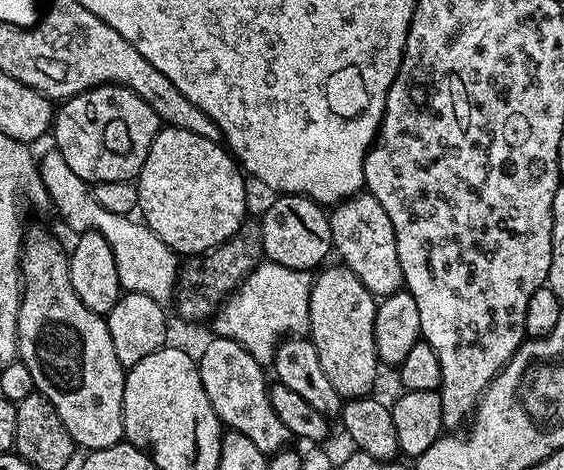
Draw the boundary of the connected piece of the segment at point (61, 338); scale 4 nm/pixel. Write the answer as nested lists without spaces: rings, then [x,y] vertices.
[[[26,228],[25,236],[21,243],[21,302],[19,303],[19,323],[17,324],[17,355],[19,360],[31,371],[31,379],[36,392],[41,393],[59,411],[59,419],[63,419],[63,427],[71,435],[74,446],[82,450],[92,451],[122,444],[125,436],[125,424],[123,423],[123,391],[125,390],[126,366],[119,363],[119,355],[115,355],[115,347],[111,347],[111,331],[107,331],[107,323],[102,314],[83,307],[83,299],[75,295],[75,287],[71,287],[71,271],[69,270],[69,253],[48,233],[45,229]]]

